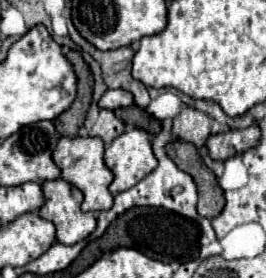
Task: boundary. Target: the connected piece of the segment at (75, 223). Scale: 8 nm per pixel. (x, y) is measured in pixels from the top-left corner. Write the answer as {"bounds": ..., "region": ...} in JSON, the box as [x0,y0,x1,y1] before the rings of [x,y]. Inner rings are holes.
{"bounds":[40,178,96,246],"region":[[[58,178],[44,182],[42,190],[46,202],[40,208],[40,216],[56,226],[60,244],[72,246],[96,230],[96,214],[80,210],[84,196],[76,186]]]}

